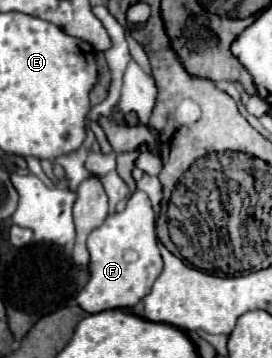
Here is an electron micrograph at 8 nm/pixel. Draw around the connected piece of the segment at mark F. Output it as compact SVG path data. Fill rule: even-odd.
M135 191L127 201L127 209L109 215L101 227L93 229L87 237L89 249L89 281L77 295L77 303L87 313L99 313L105 309L131 309L159 277L163 259L159 255L155 237L155 213L147 193Z

